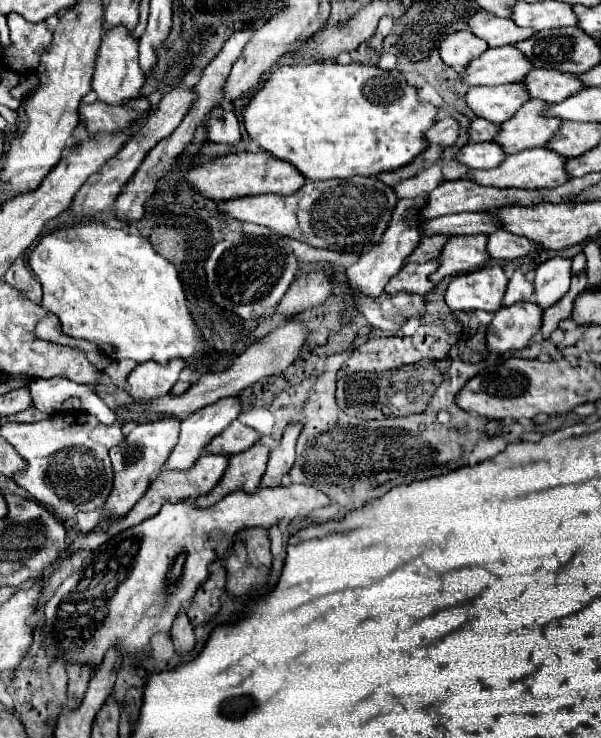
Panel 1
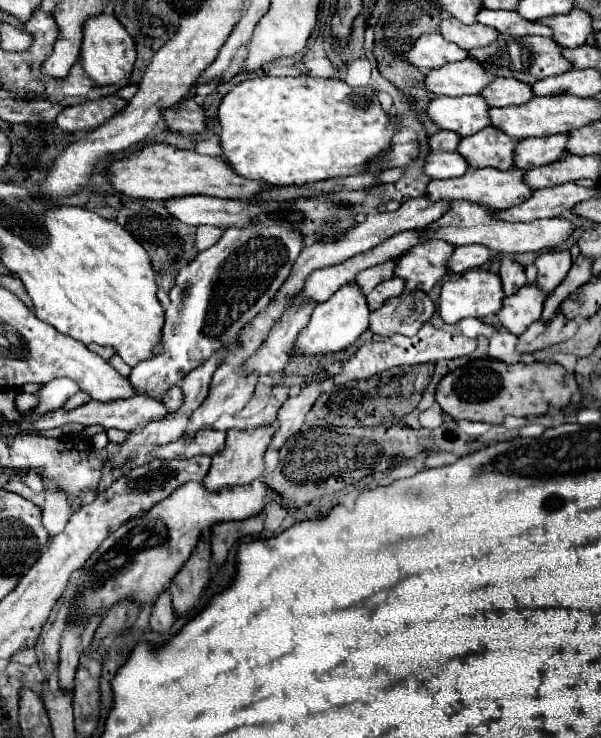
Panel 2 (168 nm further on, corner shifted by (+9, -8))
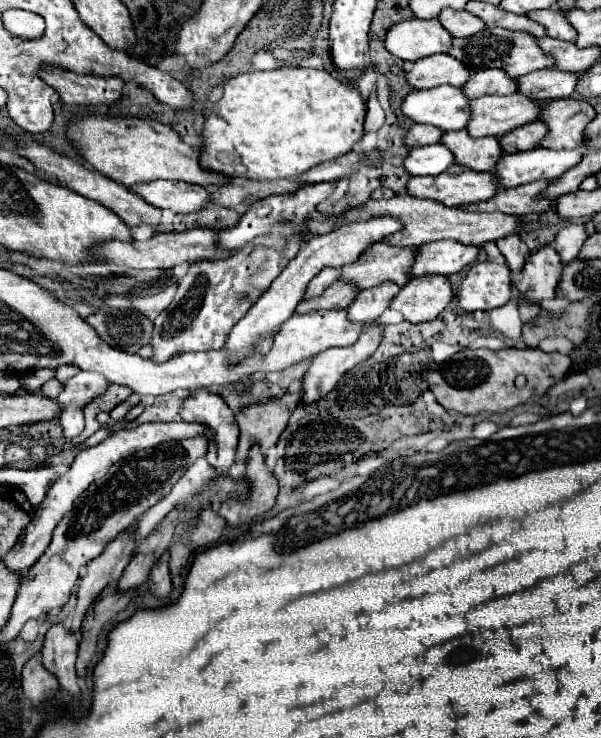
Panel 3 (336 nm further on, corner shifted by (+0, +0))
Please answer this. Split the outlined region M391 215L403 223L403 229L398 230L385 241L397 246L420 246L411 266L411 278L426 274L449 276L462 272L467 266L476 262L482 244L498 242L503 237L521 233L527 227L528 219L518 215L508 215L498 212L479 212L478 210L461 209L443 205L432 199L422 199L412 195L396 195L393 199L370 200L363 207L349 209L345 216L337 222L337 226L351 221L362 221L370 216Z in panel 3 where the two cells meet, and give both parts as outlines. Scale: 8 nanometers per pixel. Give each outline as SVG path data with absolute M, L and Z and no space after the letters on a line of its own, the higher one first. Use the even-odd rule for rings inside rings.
M396 195L393 199L381 199L381 201L370 200L363 207L349 209L345 216L337 222L337 226L351 221L362 221L370 216L391 215L403 223L403 229L398 230L385 241L397 246L420 246L439 240L453 240L463 245L482 246L487 242L498 242L503 237L521 233L521 229L527 227L528 219L518 215L508 215L498 212L479 212L478 210L461 209L461 206L453 207L443 205L432 199L422 199L412 195Z
M439 240L420 245L411 266L411 278L426 274L449 276L462 272L476 262L481 246L463 245L459 241Z

